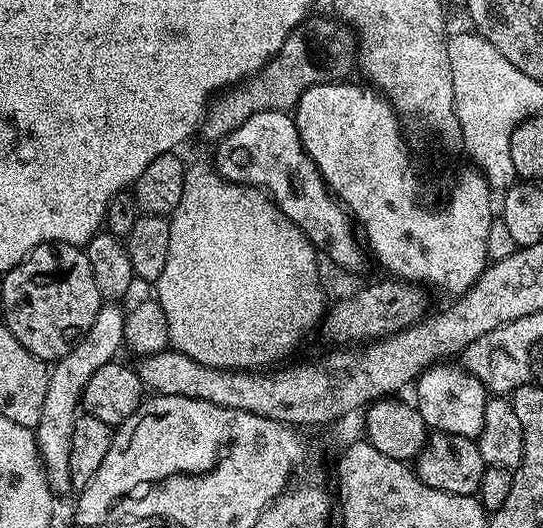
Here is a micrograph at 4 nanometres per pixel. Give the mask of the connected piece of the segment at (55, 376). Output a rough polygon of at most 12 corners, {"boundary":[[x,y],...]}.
{"boundary":[[103,303],[48,373],[35,428],[53,493],[70,492],[70,443],[86,382],[123,347]]}

